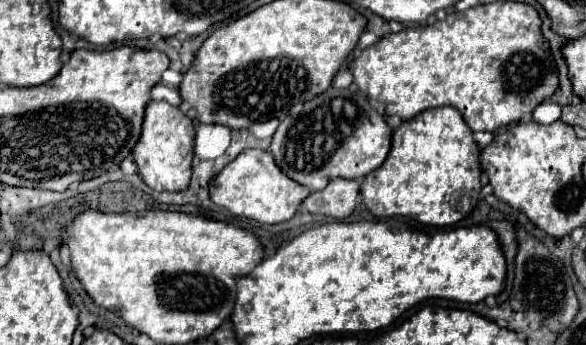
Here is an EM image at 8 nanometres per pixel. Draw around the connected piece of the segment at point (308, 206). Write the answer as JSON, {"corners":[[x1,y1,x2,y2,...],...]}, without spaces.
{"corners":[[337,178,329,182,325,190,309,194,309,198,305,198,303,202,303,208,311,214,323,214,323,216,333,216,341,220,355,210,357,194,359,194,357,180]]}

